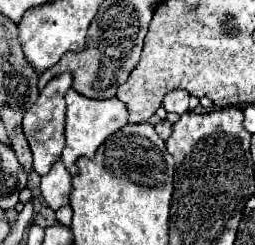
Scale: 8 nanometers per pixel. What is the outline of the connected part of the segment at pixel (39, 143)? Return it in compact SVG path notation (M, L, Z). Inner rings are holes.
M61 73L61 75L53 77L47 83L47 87L41 91L35 105L23 117L23 131L25 131L25 137L29 141L31 153L33 153L33 169L37 175L47 175L49 169L53 167L53 163L61 157L61 151L65 147L65 137L63 137L65 101L63 101L63 95L69 87L71 87L71 75L69 73Z

